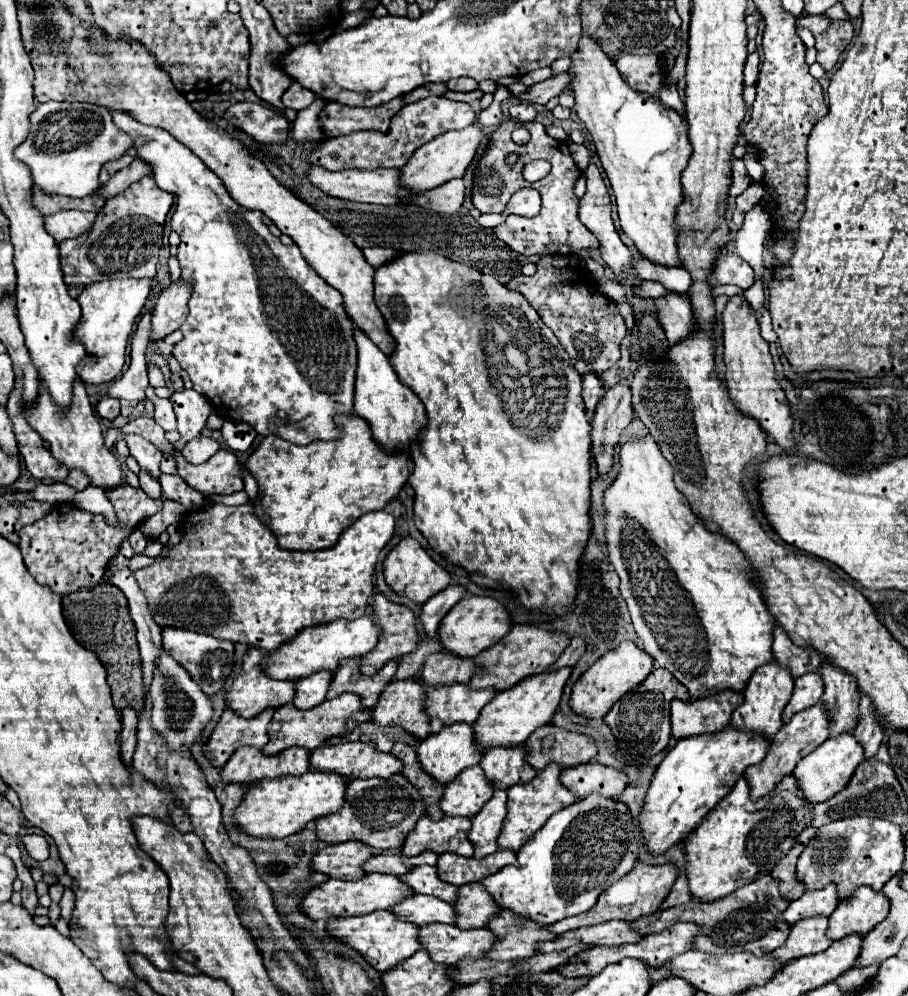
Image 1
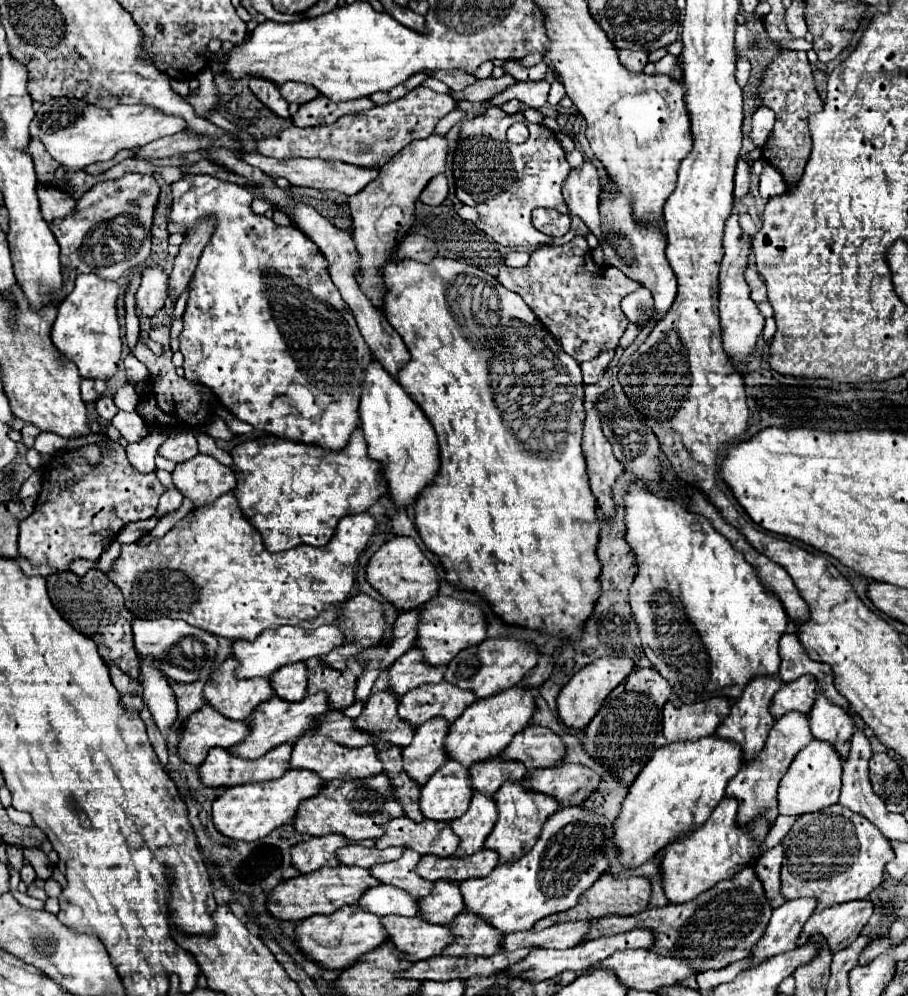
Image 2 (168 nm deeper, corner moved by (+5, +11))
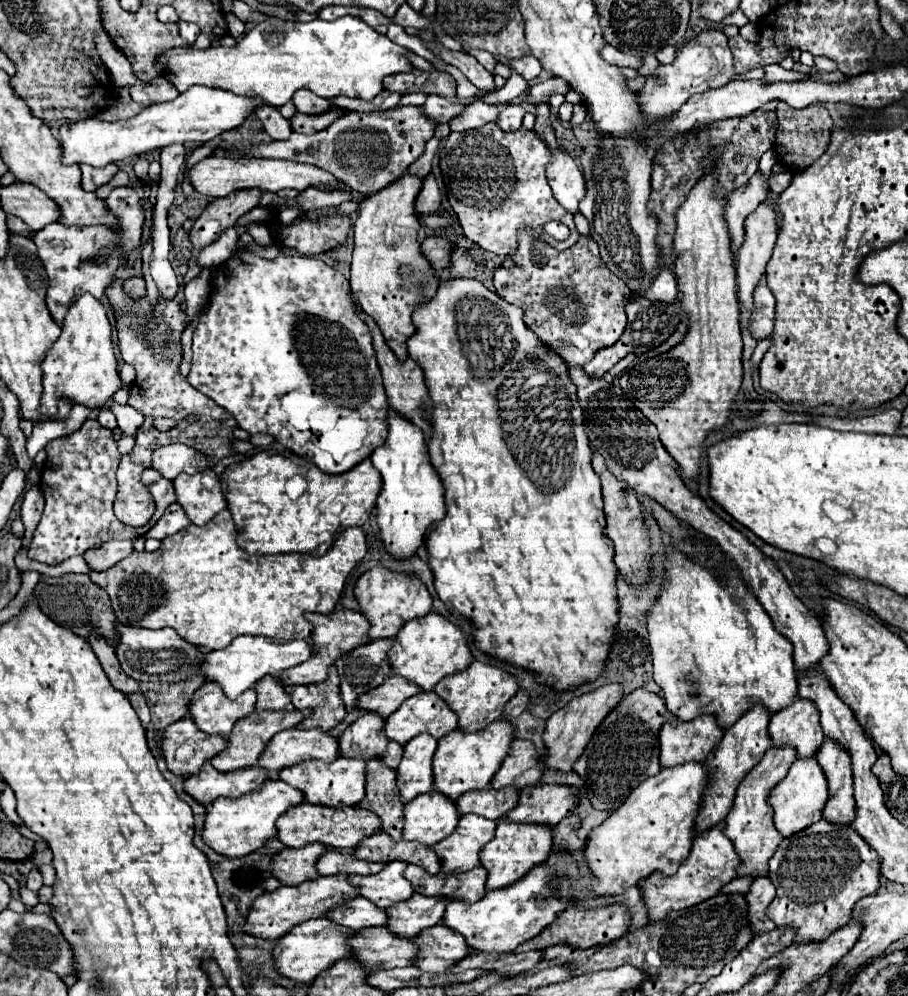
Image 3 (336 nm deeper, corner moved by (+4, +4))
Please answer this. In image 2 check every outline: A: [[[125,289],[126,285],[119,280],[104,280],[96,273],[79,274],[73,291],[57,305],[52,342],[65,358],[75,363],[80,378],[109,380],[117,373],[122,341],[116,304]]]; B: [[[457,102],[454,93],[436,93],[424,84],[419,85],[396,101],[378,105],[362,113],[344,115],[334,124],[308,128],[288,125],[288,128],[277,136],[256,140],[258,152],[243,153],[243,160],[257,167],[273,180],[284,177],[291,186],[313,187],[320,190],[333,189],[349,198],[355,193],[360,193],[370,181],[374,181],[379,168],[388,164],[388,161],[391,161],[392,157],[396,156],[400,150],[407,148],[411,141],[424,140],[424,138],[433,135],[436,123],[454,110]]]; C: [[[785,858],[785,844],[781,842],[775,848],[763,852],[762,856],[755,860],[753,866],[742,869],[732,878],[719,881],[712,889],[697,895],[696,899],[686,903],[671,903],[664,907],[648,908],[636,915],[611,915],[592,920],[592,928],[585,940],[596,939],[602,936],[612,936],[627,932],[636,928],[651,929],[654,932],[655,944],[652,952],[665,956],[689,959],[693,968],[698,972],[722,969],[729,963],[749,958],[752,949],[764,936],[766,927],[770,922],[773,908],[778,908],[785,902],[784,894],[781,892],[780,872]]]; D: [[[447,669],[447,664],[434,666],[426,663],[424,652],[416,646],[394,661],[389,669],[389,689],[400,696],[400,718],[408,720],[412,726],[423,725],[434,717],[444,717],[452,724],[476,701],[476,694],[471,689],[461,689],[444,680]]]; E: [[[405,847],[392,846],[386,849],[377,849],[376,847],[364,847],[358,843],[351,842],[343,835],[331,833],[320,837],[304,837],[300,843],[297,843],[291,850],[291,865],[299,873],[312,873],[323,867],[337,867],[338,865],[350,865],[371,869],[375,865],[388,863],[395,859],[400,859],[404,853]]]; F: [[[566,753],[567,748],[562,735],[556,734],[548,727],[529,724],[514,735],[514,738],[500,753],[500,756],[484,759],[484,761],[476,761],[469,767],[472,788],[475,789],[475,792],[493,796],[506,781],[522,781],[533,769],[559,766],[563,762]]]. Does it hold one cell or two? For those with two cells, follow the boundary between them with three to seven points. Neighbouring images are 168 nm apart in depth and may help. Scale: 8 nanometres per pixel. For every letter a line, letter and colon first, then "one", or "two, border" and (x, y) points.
A: one
B: two, border (257, 153), (280, 160), (318, 157), (340, 160), (361, 167), (378, 168)
C: two, border (753, 866), (753, 871), (763, 885), (763, 891), (772, 908)
D: two, border (443, 680), (419, 684), (400, 696)
E: two, border (350, 841), (335, 854), (341, 863)
F: two, border (498, 756), (518, 760), (528, 772)

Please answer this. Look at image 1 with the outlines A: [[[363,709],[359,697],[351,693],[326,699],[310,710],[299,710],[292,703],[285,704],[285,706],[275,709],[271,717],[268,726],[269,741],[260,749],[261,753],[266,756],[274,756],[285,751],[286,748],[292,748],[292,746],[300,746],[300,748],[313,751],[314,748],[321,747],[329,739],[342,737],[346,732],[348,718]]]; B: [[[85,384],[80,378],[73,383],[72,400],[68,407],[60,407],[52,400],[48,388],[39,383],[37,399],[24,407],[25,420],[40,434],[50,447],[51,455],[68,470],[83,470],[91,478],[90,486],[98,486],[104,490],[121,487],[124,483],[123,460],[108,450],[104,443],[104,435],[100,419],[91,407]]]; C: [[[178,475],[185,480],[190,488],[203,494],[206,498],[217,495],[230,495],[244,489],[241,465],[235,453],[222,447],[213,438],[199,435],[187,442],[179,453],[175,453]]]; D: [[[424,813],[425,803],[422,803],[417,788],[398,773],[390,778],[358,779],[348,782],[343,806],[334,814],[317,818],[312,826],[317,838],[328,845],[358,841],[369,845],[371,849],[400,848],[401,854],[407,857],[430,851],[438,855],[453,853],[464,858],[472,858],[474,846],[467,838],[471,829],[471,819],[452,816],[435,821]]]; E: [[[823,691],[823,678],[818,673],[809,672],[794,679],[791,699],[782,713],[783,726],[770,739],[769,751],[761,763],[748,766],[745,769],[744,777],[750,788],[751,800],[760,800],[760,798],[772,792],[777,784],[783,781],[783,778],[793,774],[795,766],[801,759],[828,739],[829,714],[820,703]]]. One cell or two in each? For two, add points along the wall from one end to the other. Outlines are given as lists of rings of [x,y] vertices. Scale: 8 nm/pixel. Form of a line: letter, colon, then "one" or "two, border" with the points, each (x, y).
A: one
B: one
C: two, border (221, 446), (200, 463), (189, 462), (180, 452)
D: two, border (423, 814), (406, 834), (400, 848)
E: two, border (819, 703), (817, 702), (811, 707), (801, 709), (784, 723)

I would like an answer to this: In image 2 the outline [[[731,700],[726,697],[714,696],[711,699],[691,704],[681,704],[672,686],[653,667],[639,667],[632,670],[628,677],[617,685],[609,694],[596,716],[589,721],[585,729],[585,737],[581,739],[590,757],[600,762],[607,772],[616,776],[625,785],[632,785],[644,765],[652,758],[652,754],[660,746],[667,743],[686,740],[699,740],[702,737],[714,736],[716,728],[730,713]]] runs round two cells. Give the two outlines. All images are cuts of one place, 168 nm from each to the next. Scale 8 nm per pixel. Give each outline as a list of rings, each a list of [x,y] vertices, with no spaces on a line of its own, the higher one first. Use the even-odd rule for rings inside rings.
[[[654,666],[633,669],[628,674],[628,677],[611,691],[596,716],[584,728],[585,737],[581,739],[584,748],[586,748],[590,757],[600,762],[612,776],[616,776],[625,785],[632,785],[634,780],[636,780],[636,776],[640,774],[644,765],[652,758],[652,754],[654,754],[656,749],[668,743],[664,733],[662,733],[663,707],[667,702],[672,702],[675,706],[681,704],[681,700],[672,689],[672,686],[654,669]]]
[[[714,696],[711,699],[698,701],[691,704],[680,704],[675,706],[667,702],[663,707],[663,729],[664,737],[668,743],[686,740],[699,740],[702,737],[714,736],[716,728],[730,713],[731,700],[726,697]]]

